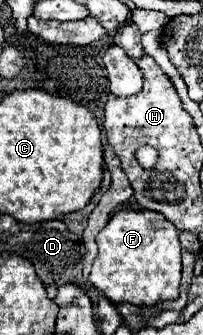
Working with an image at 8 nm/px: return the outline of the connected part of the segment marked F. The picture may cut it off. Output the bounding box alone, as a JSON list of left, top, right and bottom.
[89,210,181,306]

